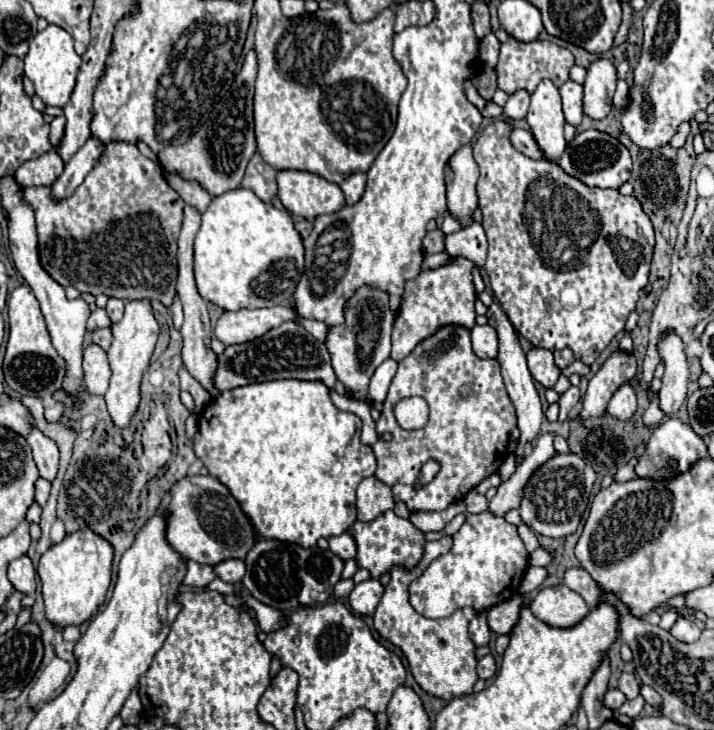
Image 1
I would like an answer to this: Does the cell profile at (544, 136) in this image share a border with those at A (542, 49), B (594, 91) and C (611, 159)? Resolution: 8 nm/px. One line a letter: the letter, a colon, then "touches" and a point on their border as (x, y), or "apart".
A: touches (543, 79)
B: apart
C: touches (562, 152)

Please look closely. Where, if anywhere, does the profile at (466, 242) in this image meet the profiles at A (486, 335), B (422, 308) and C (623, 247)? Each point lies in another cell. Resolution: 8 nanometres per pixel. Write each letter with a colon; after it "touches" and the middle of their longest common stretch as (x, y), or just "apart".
A: apart
B: touches (465, 257)
C: touches (487, 243)

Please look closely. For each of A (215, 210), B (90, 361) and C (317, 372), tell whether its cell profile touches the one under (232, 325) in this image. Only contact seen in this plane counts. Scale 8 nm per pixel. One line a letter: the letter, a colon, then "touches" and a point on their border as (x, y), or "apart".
A: touches (255, 308)
B: apart
C: touches (268, 330)

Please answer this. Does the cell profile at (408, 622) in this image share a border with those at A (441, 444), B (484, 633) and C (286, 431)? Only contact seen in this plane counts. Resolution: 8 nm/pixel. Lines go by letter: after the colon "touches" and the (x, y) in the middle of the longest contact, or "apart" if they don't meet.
A: apart
B: touches (468, 632)
C: apart

